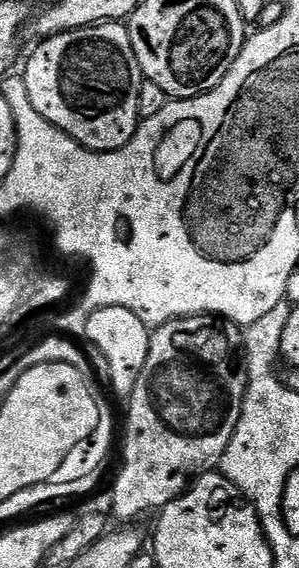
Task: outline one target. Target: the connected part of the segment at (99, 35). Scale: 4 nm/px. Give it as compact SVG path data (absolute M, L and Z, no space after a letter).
M121 21L102 22L98 26L85 26L41 39L37 44L39 46L31 52L24 71L32 108L36 108L48 124L60 128L89 150L118 150L128 144L128 140L132 140L138 131L140 119L136 100L140 100L140 88L144 81L129 29Z

